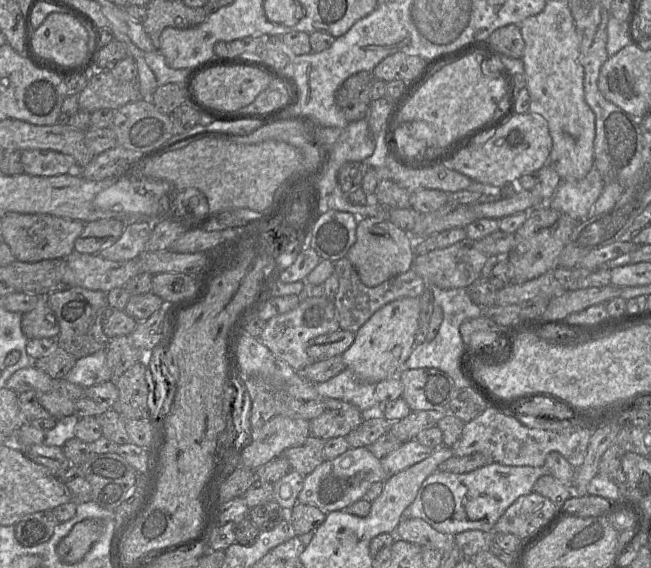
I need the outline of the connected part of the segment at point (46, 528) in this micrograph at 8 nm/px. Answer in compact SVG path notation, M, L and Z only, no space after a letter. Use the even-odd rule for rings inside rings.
M53 510L35 512L15 525L15 537L23 546L37 546L51 538L58 523Z

